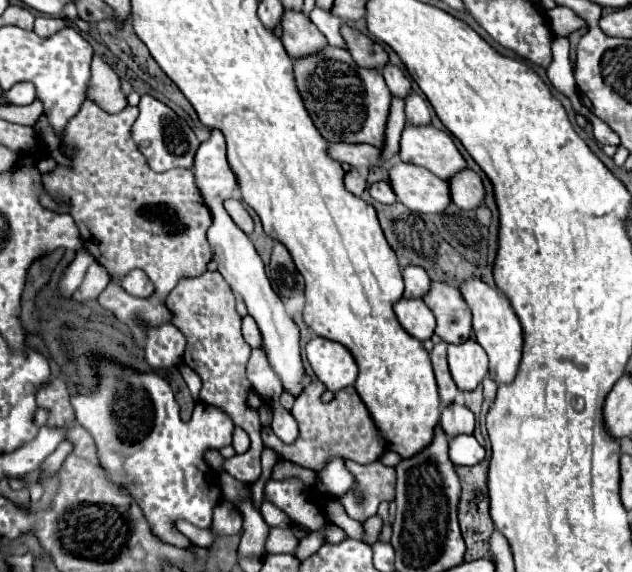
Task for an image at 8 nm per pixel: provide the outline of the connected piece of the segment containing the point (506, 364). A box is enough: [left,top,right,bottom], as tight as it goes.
[460,277,522,385]

